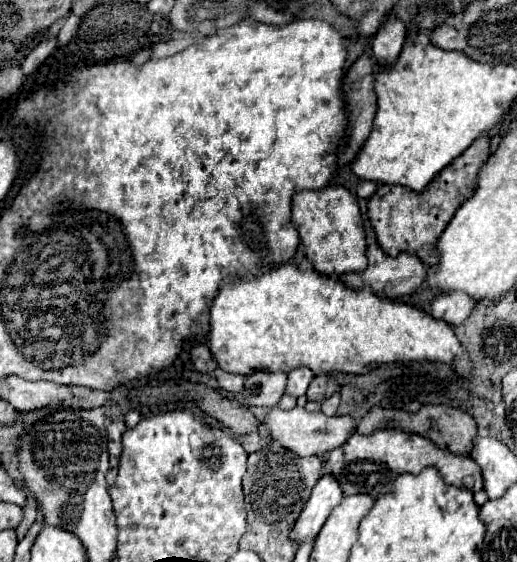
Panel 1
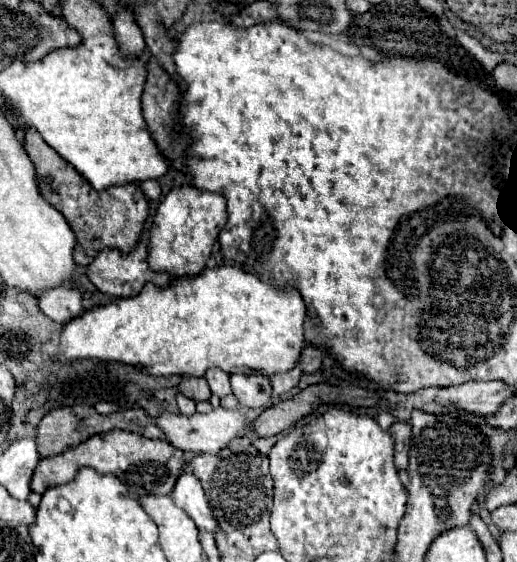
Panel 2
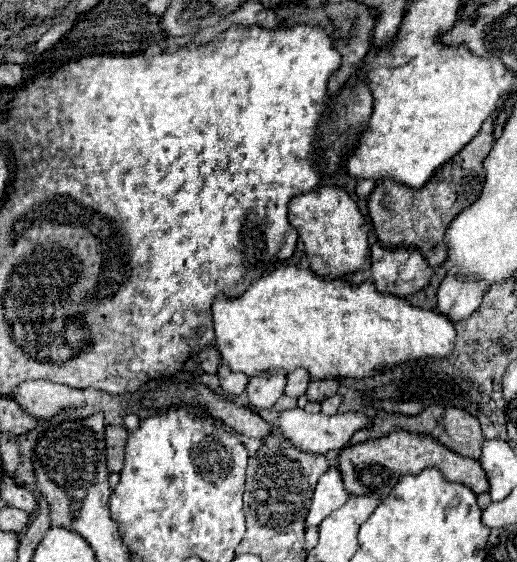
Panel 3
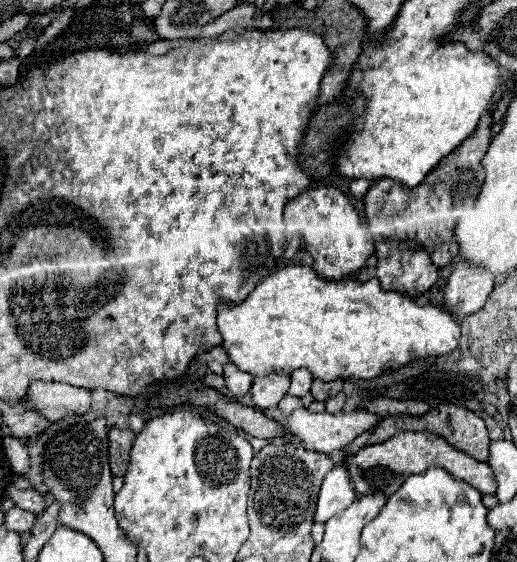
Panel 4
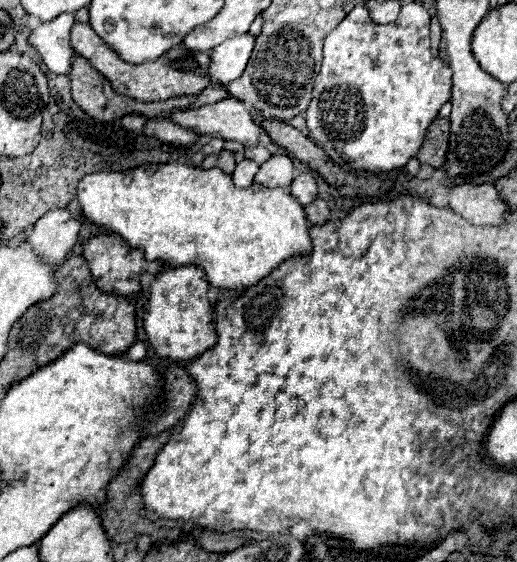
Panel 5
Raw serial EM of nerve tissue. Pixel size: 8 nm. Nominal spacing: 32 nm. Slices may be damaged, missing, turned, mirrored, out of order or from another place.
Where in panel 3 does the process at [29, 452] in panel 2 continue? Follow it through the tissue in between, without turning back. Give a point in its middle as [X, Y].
[506, 471]

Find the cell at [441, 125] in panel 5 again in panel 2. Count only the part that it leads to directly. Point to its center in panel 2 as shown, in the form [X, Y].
[400, 431]

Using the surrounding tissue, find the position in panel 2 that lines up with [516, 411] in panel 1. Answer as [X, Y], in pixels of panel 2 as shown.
[0, 411]

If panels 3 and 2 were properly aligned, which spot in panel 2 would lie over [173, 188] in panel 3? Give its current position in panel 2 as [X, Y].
[343, 188]

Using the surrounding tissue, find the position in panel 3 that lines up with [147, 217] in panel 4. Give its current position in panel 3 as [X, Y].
[151, 216]

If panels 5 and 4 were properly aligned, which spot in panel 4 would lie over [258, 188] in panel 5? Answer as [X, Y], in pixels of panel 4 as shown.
[283, 371]

